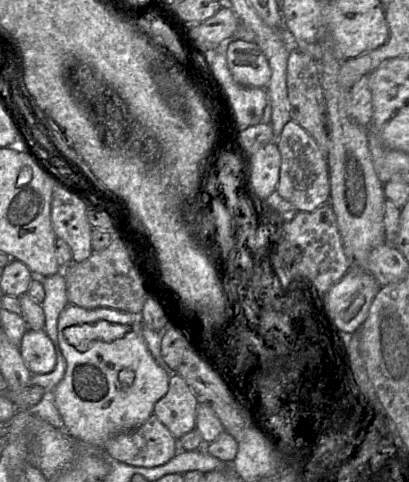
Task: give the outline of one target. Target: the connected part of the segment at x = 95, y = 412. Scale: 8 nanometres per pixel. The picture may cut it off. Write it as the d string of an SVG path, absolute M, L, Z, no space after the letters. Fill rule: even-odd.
M68 304L60 313L57 321L57 337L59 347L66 362L66 368L63 379L59 382L54 390L55 404L63 420L64 430L76 440L88 445L103 448L104 450L105 443L111 437L141 426L153 413L156 402L167 393L169 388L170 374L155 362L143 338L142 327L143 324L140 320L140 315L124 313L109 308L99 307L95 309L84 309L76 305ZM122 369L129 369L134 374L134 378L128 386L122 386L119 381L118 375Z

